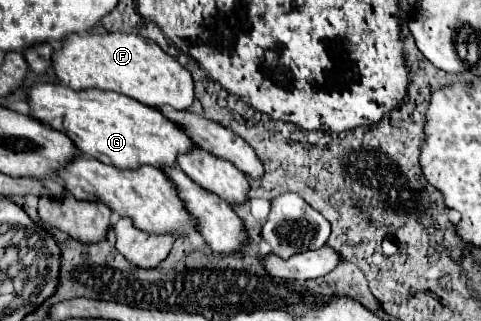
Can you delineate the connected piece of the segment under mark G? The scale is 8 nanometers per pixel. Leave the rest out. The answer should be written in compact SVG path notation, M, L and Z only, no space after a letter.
M40 83L30 89L28 105L32 117L70 135L80 153L118 169L138 169L144 165L170 169L176 167L176 157L180 153L196 149L192 137L184 133L180 125L168 121L158 109L120 93L100 89L74 91L56 83Z

